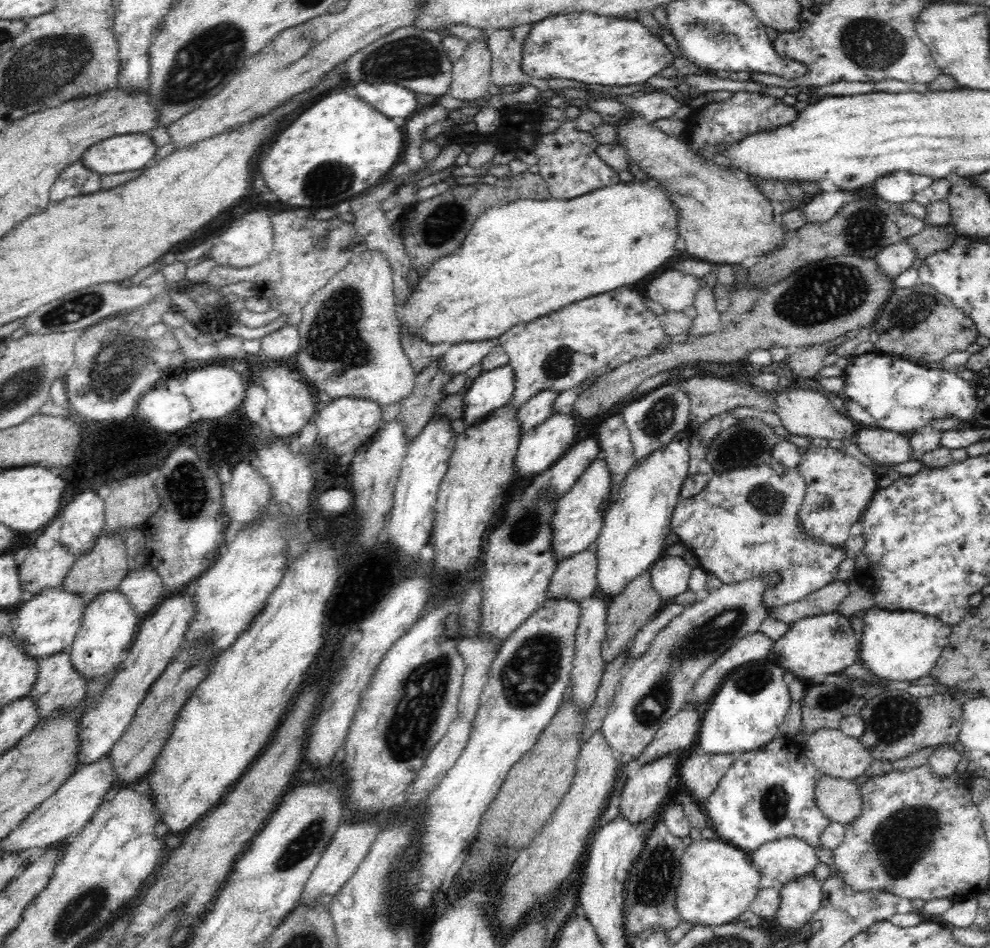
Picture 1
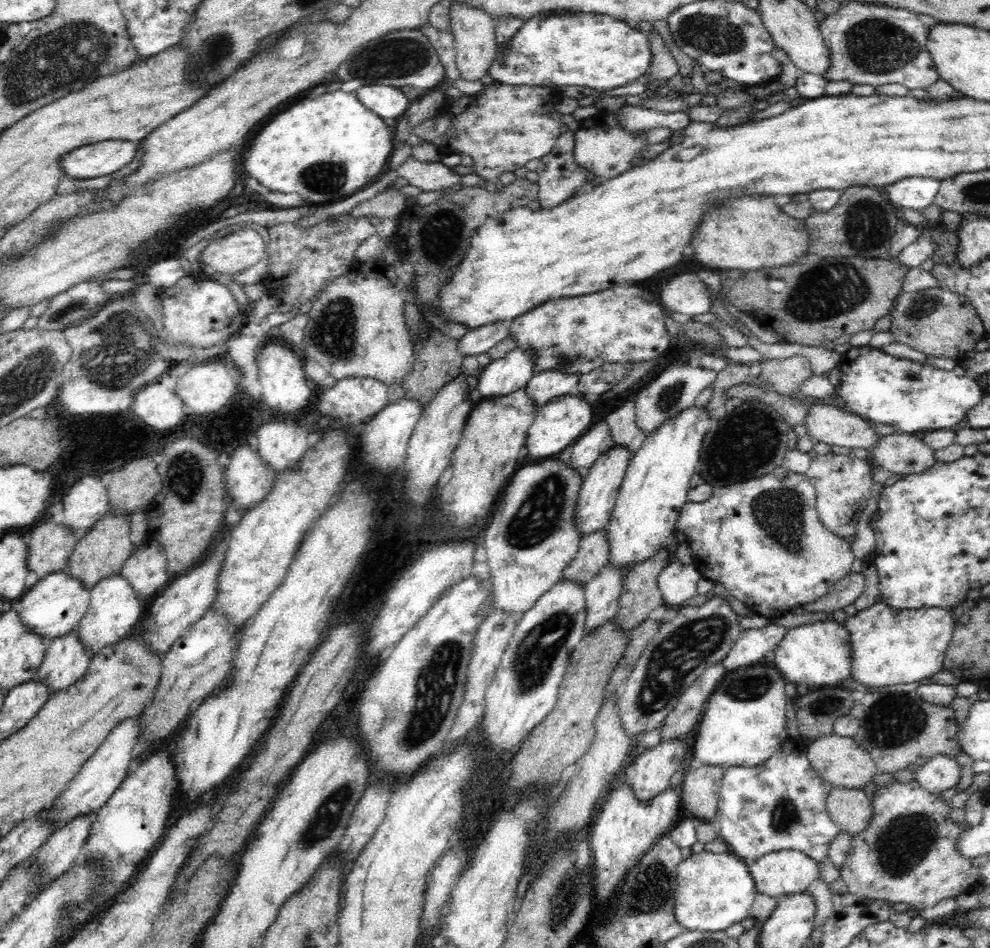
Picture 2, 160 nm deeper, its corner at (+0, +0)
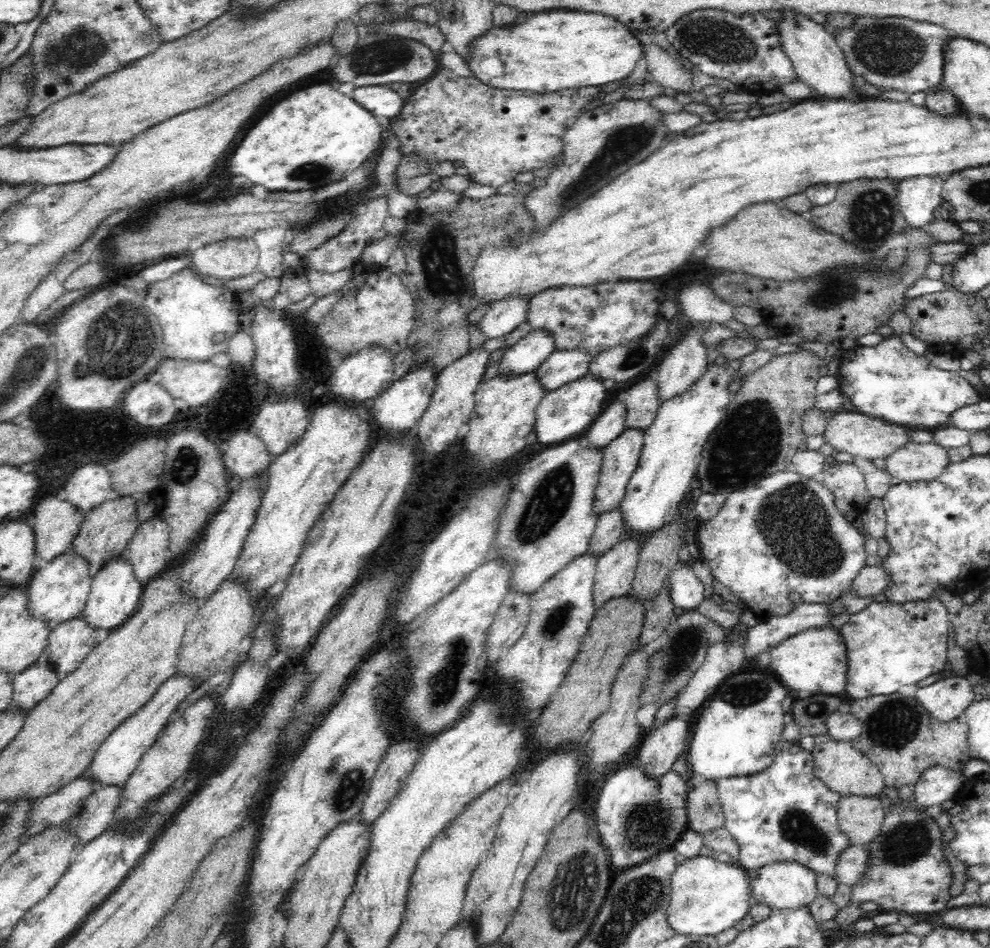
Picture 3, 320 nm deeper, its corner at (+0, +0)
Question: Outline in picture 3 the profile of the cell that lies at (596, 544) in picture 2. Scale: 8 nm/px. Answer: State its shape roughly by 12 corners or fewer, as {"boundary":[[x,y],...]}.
{"boundary":[[620,506],[603,512],[588,551],[600,558],[626,533]]}

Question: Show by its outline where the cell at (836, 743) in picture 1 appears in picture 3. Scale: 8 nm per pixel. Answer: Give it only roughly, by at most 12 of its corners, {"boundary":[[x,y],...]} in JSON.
{"boundary":[[819,739],[815,776],[841,796],[878,797],[885,782],[851,742]]}

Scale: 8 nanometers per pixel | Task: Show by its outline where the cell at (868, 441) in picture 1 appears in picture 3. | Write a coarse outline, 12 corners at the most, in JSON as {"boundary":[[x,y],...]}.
{"boundary":[[935,442],[904,444],[885,458],[901,482],[934,480],[951,464]]}

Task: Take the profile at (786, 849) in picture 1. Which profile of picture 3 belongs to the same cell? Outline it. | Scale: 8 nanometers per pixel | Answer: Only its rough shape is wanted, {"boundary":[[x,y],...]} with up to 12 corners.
{"boundary":[[804,864],[746,870],[750,904],[809,908],[816,876]]}

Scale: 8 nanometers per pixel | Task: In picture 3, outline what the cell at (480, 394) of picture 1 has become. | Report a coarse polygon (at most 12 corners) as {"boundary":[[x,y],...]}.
{"boundary":[[534,330],[504,351],[498,375],[523,375],[556,350]]}

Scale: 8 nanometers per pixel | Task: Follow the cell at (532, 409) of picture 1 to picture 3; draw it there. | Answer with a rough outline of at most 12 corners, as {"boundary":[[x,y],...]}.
{"boundary":[[556,349],[536,370],[550,392],[588,374],[586,349]]}

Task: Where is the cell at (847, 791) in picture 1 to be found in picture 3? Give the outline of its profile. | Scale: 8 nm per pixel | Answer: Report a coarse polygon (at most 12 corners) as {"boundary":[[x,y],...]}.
{"boundary":[[841,796],[838,824],[851,844],[881,830],[878,797]]}

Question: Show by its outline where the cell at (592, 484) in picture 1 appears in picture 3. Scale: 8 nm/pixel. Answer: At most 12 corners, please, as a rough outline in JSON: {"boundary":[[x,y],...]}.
{"boundary":[[645,430],[603,449],[594,511],[618,507],[638,469]]}

